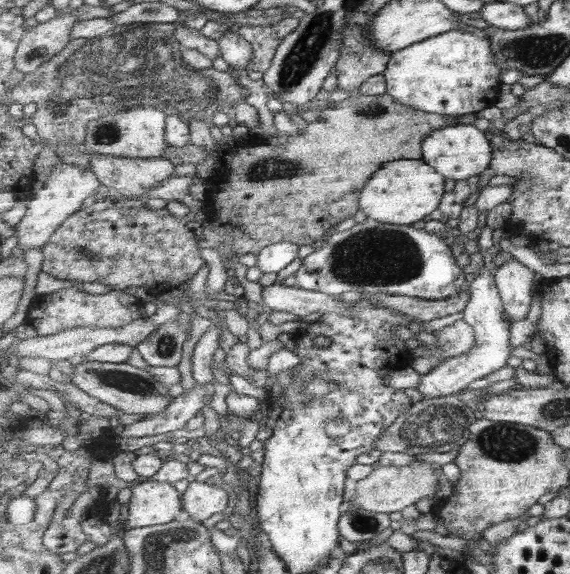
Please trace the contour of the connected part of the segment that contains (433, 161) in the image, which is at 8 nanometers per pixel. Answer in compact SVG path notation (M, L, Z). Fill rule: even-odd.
M453 124L425 134L425 138L427 140L423 142L423 160L427 161L427 164L430 164L437 172L454 181L479 176L481 172L490 168L494 159L494 147L488 134L471 124Z

